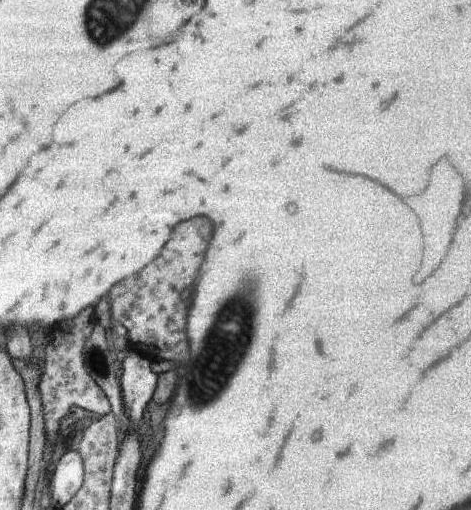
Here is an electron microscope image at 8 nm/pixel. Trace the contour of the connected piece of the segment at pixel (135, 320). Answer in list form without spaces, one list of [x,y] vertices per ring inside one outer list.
[[[204,216],[180,222],[174,230],[174,240],[170,238],[160,250],[156,262],[148,264],[140,276],[124,280],[108,292],[112,321],[124,324],[131,350],[146,357],[151,362],[166,360],[184,364],[188,360],[188,342],[184,334],[188,304],[182,300],[180,292],[194,284],[194,276],[202,264],[208,238],[212,238],[212,222]]]

